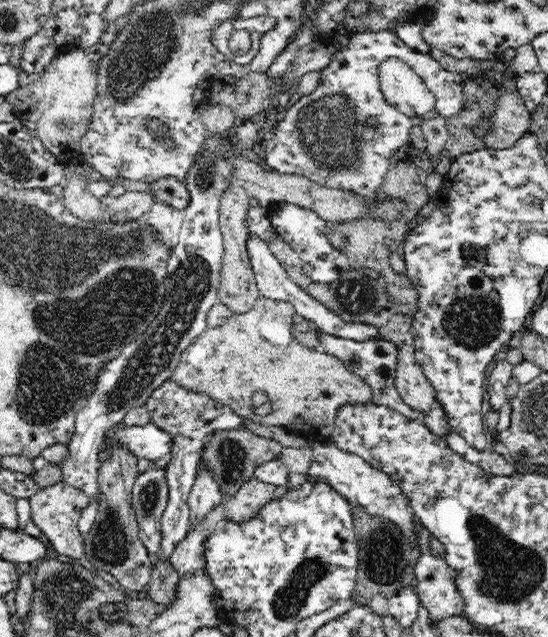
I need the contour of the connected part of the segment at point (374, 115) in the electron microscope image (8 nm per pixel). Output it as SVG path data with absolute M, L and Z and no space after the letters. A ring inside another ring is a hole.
M378 31L378 32L360 32L354 34L351 37L350 44L346 45L344 49L334 50L334 55L330 65L326 69L322 69L320 72L321 82L320 85L310 95L302 96L296 101L291 108L284 112L284 117L279 121L276 129L272 131L272 135L267 139L267 144L264 148L264 159L266 160L266 167L272 171L278 171L281 174L298 174L304 177L307 177L313 182L319 183L321 186L326 186L332 189L340 189L351 191L357 194L360 194L364 198L374 199L378 187L382 185L388 169L392 168L392 165L396 165L398 162L407 161L409 150L412 147L410 139L410 128L414 125L419 125L424 119L432 119L432 117L441 117L442 119L448 119L448 117L456 117L460 113L460 109L464 107L466 103L466 96L464 96L463 76L459 73L450 72L442 67L442 64L438 63L429 53L420 53L410 47L408 47L396 34L395 32ZM387 57L396 57L402 60L404 63L407 63L412 69L424 80L424 83L429 87L429 90L434 94L435 105L434 109L431 112L428 112L424 117L408 117L402 112L398 111L393 105L390 105L384 97L383 91L380 90L380 82L378 69L379 65Z

